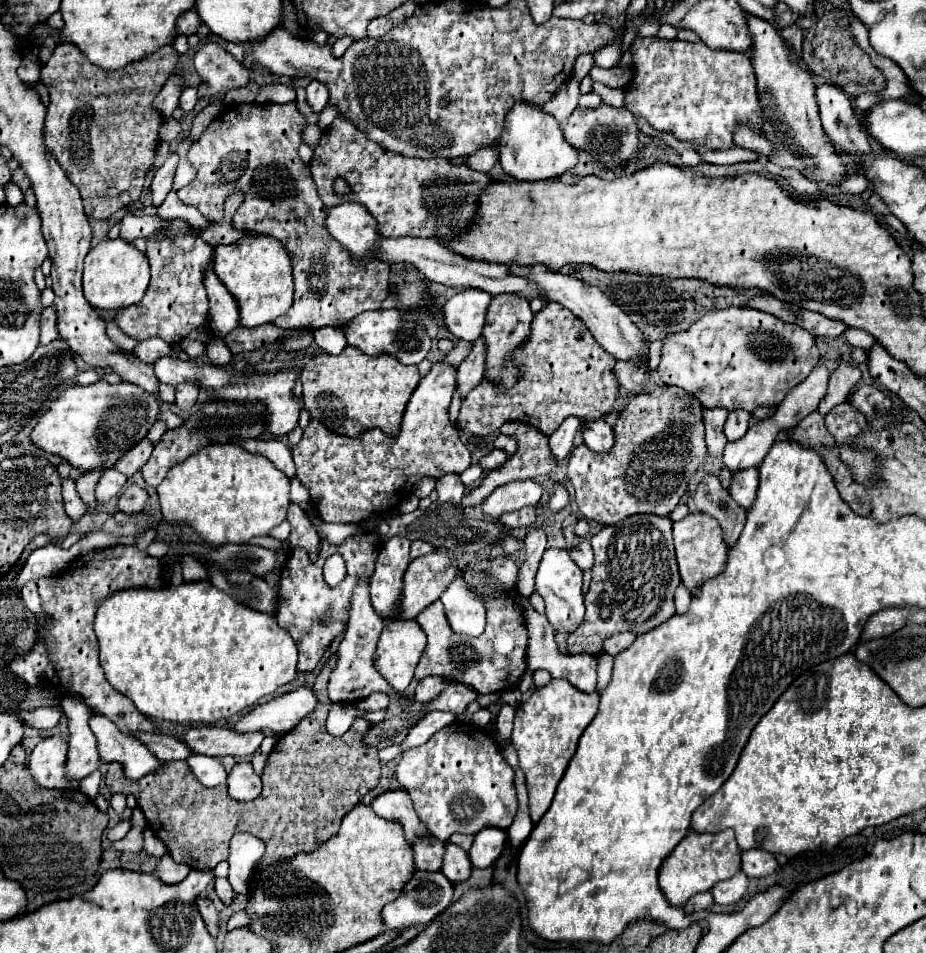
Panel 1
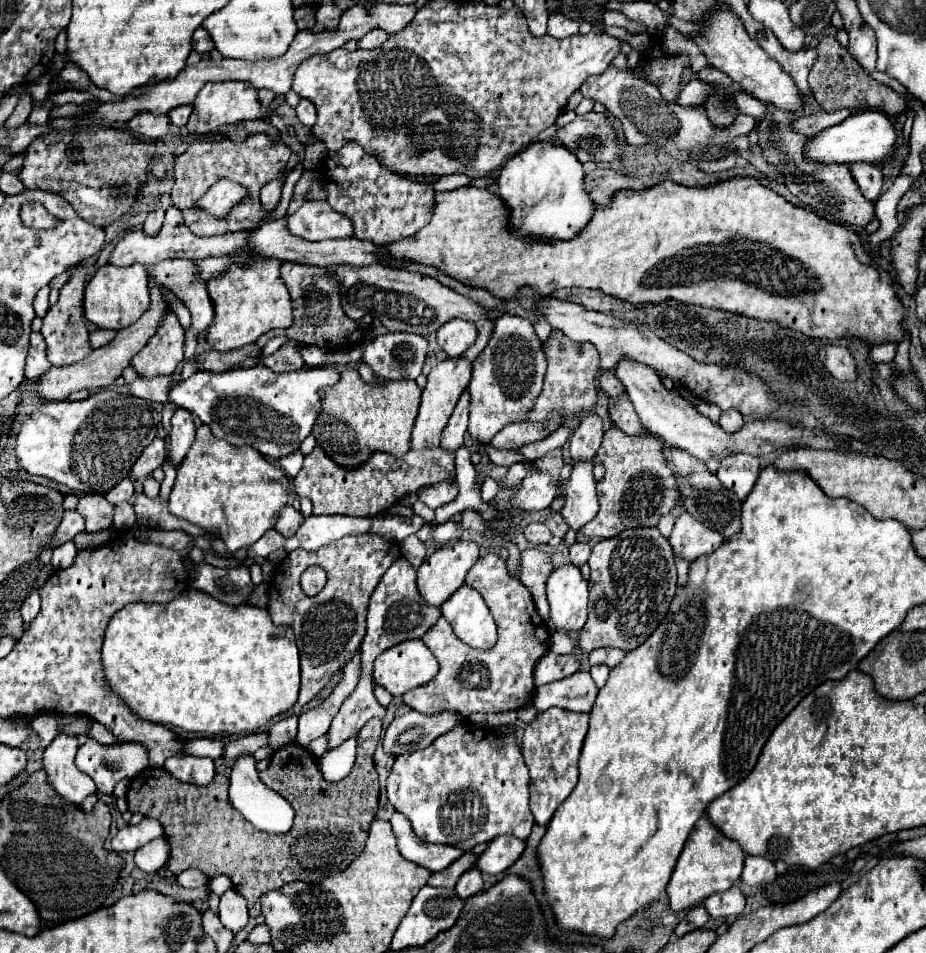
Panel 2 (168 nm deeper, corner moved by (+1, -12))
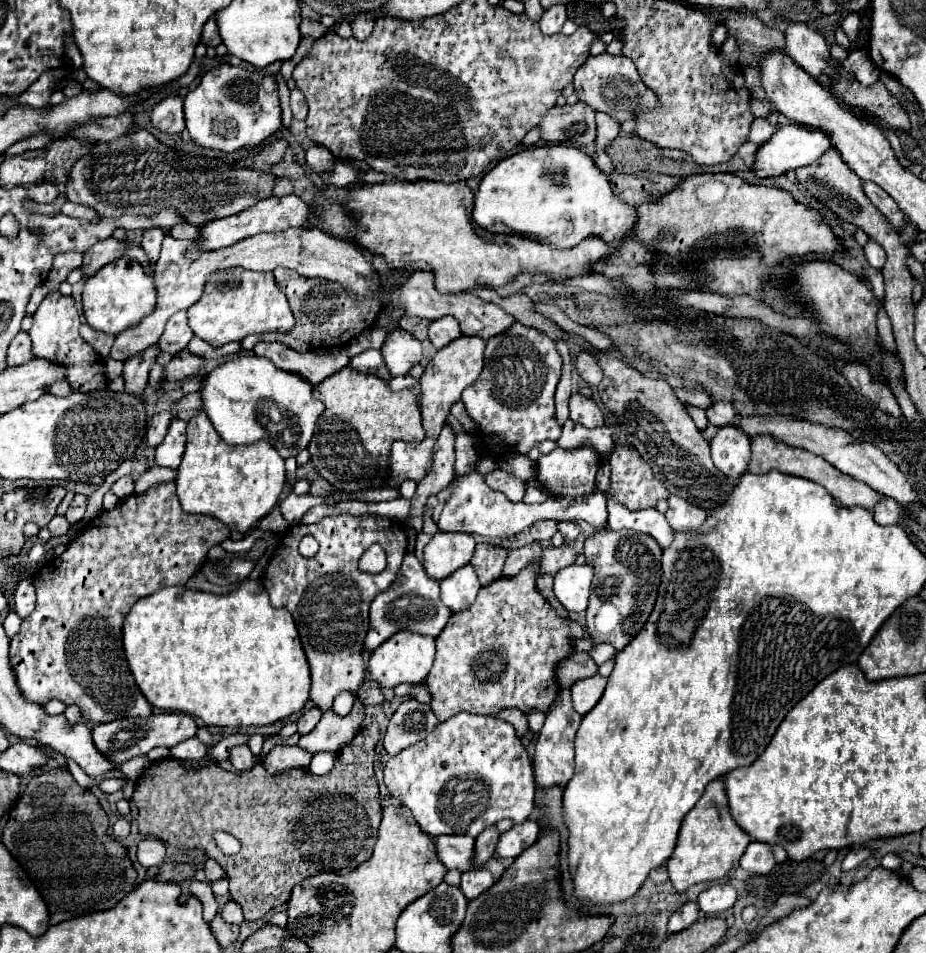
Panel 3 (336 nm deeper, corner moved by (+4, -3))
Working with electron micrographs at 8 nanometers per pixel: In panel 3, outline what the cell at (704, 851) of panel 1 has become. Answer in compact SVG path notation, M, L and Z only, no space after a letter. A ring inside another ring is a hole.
M723 778L713 780L711 784L707 784L695 808L685 816L681 830L679 830L675 852L671 854L671 860L667 860L669 878L675 890L685 892L693 884L723 878L733 868L733 864L741 858L749 842L751 842L751 836L743 834L739 824L733 822L727 796L725 796L725 788L723 788Z

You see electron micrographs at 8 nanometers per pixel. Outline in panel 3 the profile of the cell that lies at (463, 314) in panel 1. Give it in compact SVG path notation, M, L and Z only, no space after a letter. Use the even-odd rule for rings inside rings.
M451 316L439 318L439 320L431 322L431 326L429 326L429 340L437 350L441 350L449 342L457 340L459 336L461 336L461 328L459 328L457 320Z

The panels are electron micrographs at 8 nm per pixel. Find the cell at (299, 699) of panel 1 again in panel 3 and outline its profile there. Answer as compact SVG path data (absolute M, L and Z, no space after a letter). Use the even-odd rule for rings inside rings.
M161 712L161 714L151 714L149 718L123 718L123 720L113 720L107 724L97 724L93 726L93 740L95 740L95 746L105 756L121 764L129 758L147 754L149 750L157 746L171 748L179 744L181 740L193 738L195 732L197 732L197 724L191 716L183 716L179 712Z

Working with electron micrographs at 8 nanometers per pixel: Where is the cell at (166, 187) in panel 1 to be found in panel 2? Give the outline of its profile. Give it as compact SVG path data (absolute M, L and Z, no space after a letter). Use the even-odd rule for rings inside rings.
M154 209L154 211L148 213L142 229L144 229L146 235L156 235L160 231L162 223L164 223L164 211L162 209Z

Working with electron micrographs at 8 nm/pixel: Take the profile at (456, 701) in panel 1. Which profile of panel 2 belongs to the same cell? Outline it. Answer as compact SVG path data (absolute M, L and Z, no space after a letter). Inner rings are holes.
M410 711L408 715L396 717L386 729L386 753L402 755L428 747L436 737L448 733L460 723L460 715L452 711L442 711L434 715L424 715Z

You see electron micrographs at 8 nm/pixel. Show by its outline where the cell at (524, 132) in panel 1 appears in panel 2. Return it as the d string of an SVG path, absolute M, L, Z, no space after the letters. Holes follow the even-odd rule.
M536 141L522 153L516 153L500 171L498 197L510 207L510 225L522 235L546 239L572 239L590 221L594 203L588 199L584 185L582 163L552 141Z

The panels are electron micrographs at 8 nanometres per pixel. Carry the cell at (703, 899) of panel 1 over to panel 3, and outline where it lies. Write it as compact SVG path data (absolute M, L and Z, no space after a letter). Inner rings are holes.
M685 902L685 904L669 918L669 924L667 924L669 934L675 934L675 932L681 932L681 930L689 928L699 916L701 916L699 906L697 906L695 902Z

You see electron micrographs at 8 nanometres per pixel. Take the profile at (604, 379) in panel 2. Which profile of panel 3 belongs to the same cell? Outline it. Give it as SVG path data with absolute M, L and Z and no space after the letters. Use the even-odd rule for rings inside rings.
M585 350L575 352L575 368L577 368L577 374L579 374L591 388L597 386L597 384L601 382L601 378L603 378L603 372L601 372L601 368L597 366L597 360L595 360L589 352L585 352Z

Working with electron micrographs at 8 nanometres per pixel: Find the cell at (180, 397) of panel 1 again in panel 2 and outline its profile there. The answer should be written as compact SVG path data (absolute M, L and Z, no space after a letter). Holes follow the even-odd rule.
M176 409L172 417L172 431L170 431L170 459L174 465L180 465L182 457L190 449L196 437L196 425L192 421L192 413L186 409Z

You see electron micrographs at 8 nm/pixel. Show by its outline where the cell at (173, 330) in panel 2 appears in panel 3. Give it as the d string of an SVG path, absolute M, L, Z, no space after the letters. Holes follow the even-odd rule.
M157 346L147 348L141 356L133 356L125 362L123 380L125 380L125 392L133 396L143 396L143 390L149 384L149 368L155 364L155 354L159 352Z

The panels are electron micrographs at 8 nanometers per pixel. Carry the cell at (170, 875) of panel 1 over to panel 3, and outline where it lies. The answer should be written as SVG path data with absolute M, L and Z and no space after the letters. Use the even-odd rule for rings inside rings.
M209 858L207 864L205 864L205 876L207 876L209 882L217 882L217 880L225 878L225 870L223 870L215 860Z

